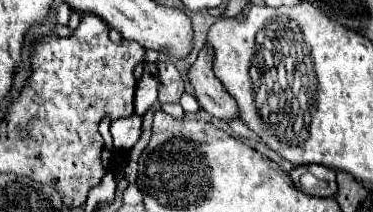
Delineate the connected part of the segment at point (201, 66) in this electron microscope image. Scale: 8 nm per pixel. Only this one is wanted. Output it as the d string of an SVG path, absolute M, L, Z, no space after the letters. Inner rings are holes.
M208 47L200 51L194 65L188 69L188 81L204 111L224 121L236 117L236 101L228 95L224 85L216 81L212 73L212 53L208 53Z

